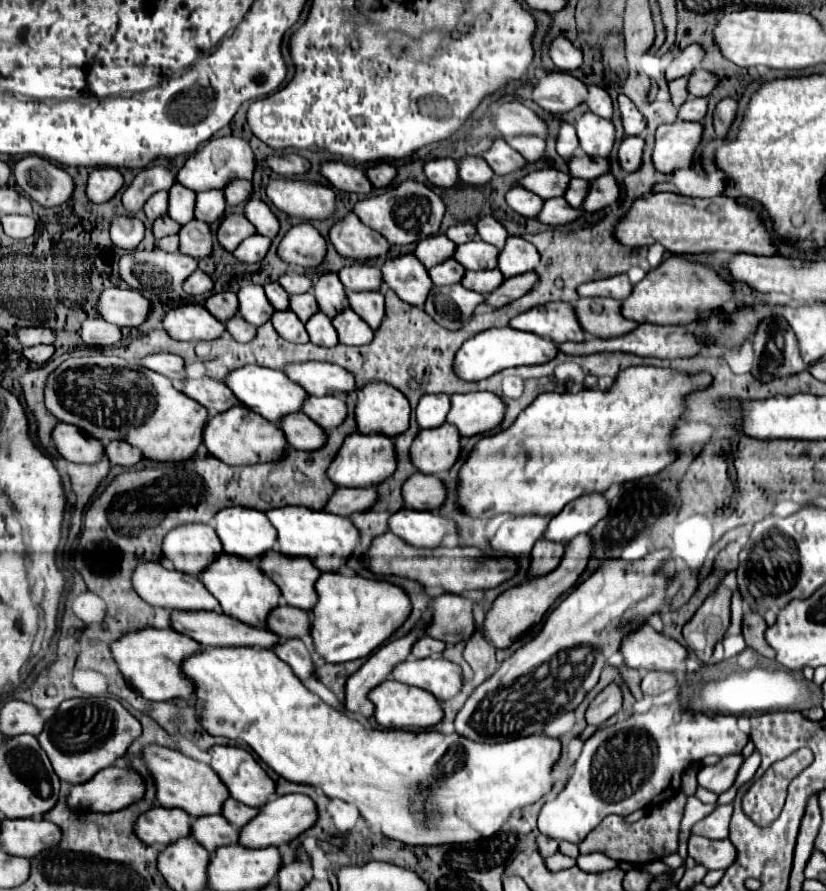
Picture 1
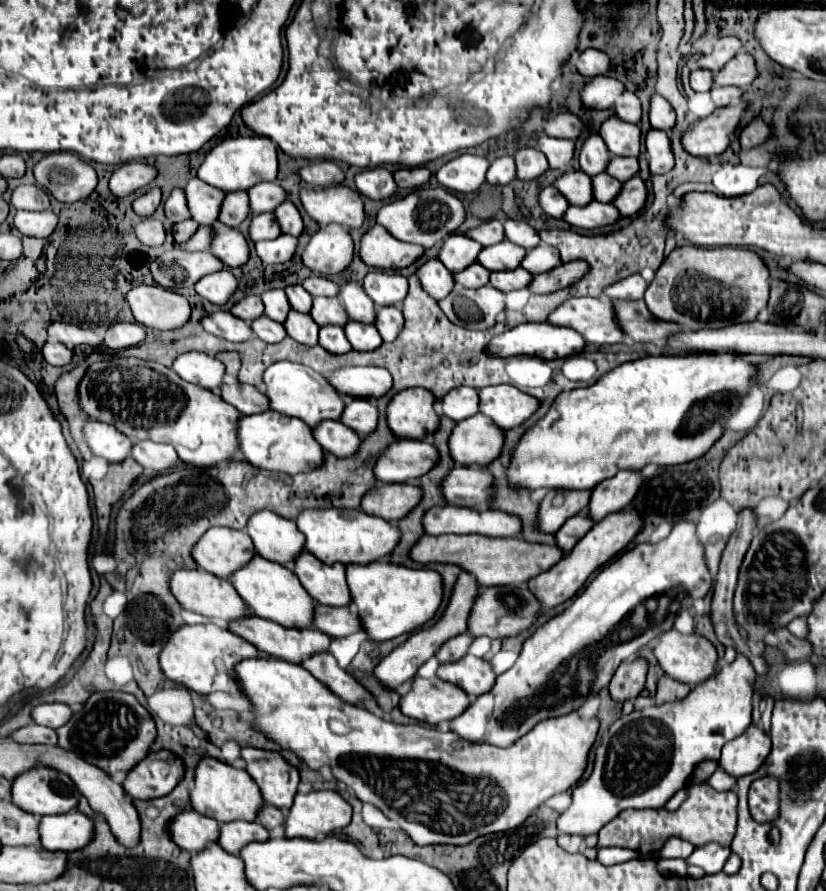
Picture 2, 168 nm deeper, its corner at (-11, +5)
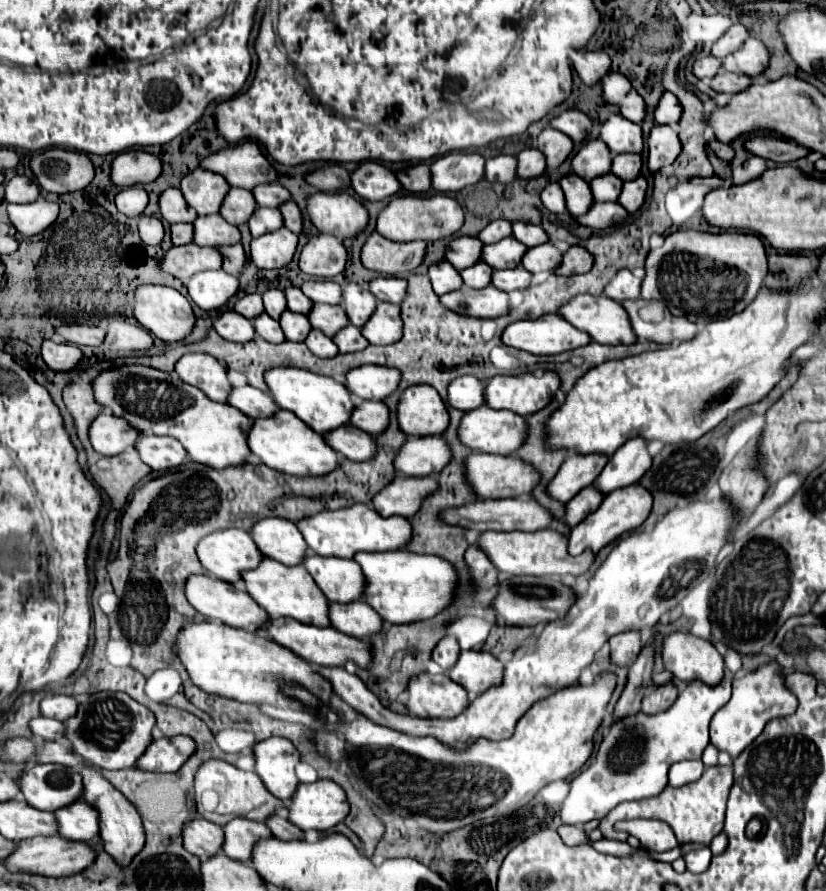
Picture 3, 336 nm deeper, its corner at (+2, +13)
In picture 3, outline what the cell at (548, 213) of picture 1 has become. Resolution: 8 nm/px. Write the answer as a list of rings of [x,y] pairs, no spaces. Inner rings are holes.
[[[593,202],[591,208],[583,216],[577,216],[575,220],[589,228],[607,228],[625,218],[627,218],[627,212],[617,202]]]

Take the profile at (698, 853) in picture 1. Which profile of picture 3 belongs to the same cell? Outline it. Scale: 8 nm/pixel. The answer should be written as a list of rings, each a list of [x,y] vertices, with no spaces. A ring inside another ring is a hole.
[[[707,846],[703,848],[697,848],[697,850],[691,850],[687,856],[685,856],[685,864],[687,864],[687,870],[689,872],[703,872],[711,862],[711,850]]]

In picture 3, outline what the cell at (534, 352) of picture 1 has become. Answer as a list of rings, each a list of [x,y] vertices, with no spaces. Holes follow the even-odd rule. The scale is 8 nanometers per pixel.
[[[543,314],[535,320],[519,320],[509,324],[501,342],[505,346],[531,354],[561,354],[589,344],[589,334],[565,322],[559,314]]]

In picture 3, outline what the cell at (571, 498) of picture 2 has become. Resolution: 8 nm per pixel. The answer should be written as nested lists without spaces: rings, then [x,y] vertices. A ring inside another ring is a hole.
[[[569,454],[555,478],[547,484],[547,494],[553,500],[567,504],[573,496],[577,496],[583,488],[593,484],[593,478],[603,470],[607,458],[591,454],[589,458],[577,458],[577,454]]]

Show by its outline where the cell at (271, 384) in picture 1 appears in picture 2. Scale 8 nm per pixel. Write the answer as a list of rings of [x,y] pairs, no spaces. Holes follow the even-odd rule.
[[[276,362],[264,372],[264,384],[266,384],[266,396],[270,398],[270,408],[304,420],[310,428],[318,426],[318,422],[324,420],[340,420],[342,410],[346,406],[344,398],[326,382],[322,374],[316,374],[312,368],[304,364],[294,364],[294,362]]]

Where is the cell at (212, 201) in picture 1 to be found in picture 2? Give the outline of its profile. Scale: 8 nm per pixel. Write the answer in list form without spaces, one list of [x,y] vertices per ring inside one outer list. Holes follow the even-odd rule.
[[[228,192],[220,210],[220,222],[224,226],[238,228],[250,214],[250,198],[246,192]]]

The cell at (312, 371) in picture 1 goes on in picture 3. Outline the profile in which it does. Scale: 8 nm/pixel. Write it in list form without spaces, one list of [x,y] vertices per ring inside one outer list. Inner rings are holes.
[[[365,364],[345,374],[347,390],[363,400],[383,400],[397,388],[397,384],[399,370],[377,364]]]

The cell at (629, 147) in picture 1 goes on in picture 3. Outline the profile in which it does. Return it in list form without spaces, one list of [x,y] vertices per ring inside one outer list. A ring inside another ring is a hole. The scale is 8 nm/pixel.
[[[655,124],[647,136],[647,144],[649,144],[647,166],[651,172],[657,172],[663,166],[669,166],[681,152],[677,130],[673,130],[671,126]]]

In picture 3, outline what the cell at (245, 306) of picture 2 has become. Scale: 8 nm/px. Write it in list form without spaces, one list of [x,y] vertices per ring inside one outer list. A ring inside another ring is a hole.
[[[247,294],[247,296],[243,296],[243,298],[239,298],[239,300],[235,302],[233,310],[235,310],[235,312],[239,312],[239,314],[243,314],[245,318],[253,320],[257,314],[261,314],[261,312],[263,312],[261,296],[259,296],[259,294]]]

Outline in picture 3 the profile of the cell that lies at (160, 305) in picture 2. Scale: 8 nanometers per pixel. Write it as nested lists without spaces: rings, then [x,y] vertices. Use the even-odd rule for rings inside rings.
[[[145,284],[145,286],[135,288],[133,314],[145,330],[149,330],[151,334],[155,334],[157,338],[161,338],[165,342],[177,342],[177,340],[185,338],[195,324],[195,314],[191,310],[191,304],[187,302],[187,298],[181,296],[175,288],[157,286],[157,284]]]

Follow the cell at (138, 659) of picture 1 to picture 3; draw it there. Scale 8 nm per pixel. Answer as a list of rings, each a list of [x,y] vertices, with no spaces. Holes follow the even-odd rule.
[[[189,622],[179,630],[173,652],[183,662],[191,682],[207,694],[239,702],[269,702],[279,708],[303,710],[299,702],[285,698],[279,692],[279,682],[287,680],[301,682],[325,704],[331,704],[333,690],[319,674],[315,674],[311,664],[301,662],[301,658],[295,658],[295,654],[289,654],[283,646],[269,642],[269,638],[261,638],[261,634],[247,632],[243,628],[233,628],[221,622]]]

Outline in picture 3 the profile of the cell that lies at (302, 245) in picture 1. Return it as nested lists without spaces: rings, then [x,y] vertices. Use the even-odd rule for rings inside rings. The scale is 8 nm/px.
[[[319,232],[309,238],[299,254],[299,268],[317,278],[333,278],[343,272],[347,262],[347,250],[339,238],[327,232]]]

